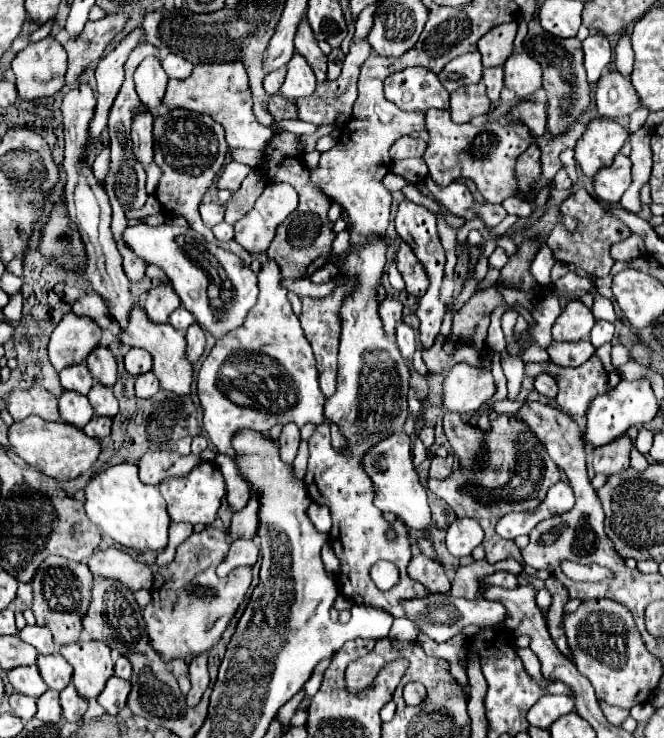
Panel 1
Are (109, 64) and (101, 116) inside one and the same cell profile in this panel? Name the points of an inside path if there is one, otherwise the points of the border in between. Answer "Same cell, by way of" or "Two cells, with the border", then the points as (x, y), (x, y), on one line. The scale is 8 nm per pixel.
Same cell, by way of (107, 90)

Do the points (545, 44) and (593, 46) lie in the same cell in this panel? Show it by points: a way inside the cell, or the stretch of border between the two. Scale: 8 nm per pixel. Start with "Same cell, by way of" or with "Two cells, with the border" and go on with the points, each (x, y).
Two cells, with the border (582, 42), (583, 64), (587, 73), (587, 80), (589, 81), (589, 84), (593, 86)

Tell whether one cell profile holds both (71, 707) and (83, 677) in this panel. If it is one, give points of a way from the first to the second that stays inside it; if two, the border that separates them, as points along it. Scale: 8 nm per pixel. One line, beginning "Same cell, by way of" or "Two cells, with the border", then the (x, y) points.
Two cells, with the border (72, 682), (76, 686), (78, 693), (82, 697), (85, 697), (89, 700)

